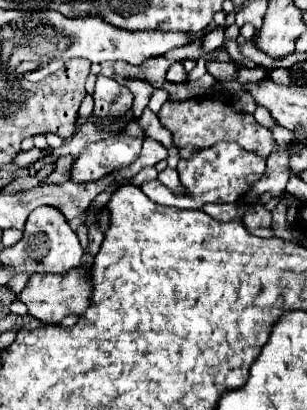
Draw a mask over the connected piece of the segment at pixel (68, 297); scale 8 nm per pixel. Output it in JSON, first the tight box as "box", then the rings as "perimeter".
{"box":[20,267,94,323],"perimeter":[[[74,267],[66,273],[56,273],[56,275],[34,275],[24,291],[20,293],[20,301],[28,305],[30,313],[46,323],[58,323],[68,315],[84,315],[86,309],[92,303],[94,293],[94,281],[92,281],[92,269],[90,267]]]}

